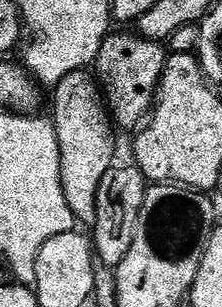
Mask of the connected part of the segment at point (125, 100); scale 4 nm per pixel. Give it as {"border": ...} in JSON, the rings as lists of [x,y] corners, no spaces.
{"border":[[[111,33],[103,41],[93,67],[111,116],[120,128],[134,130],[150,116],[167,59],[166,48],[160,42],[151,41],[135,33]]]}

